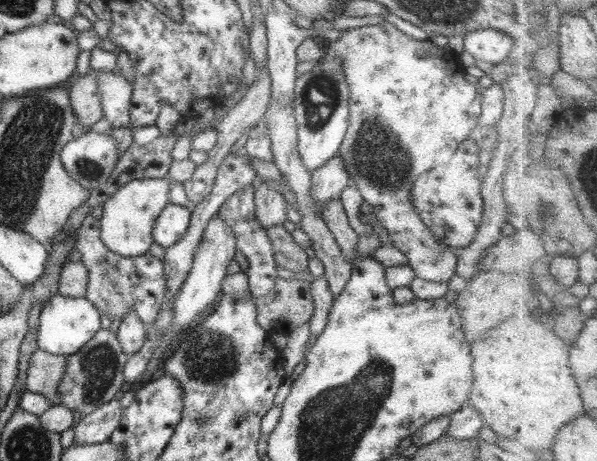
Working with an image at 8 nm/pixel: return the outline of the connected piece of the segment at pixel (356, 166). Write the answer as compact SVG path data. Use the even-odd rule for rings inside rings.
M388 21L342 31L338 40L328 41L324 47L323 58L340 58L350 92L348 130L338 154L346 172L362 198L374 208L374 216L386 228L390 242L406 254L415 276L428 282L448 283L455 275L457 255L422 222L410 203L410 190L426 170L450 161L458 144L468 138L480 118L484 95L466 80L459 55L448 45L439 47L429 39L416 40Z

